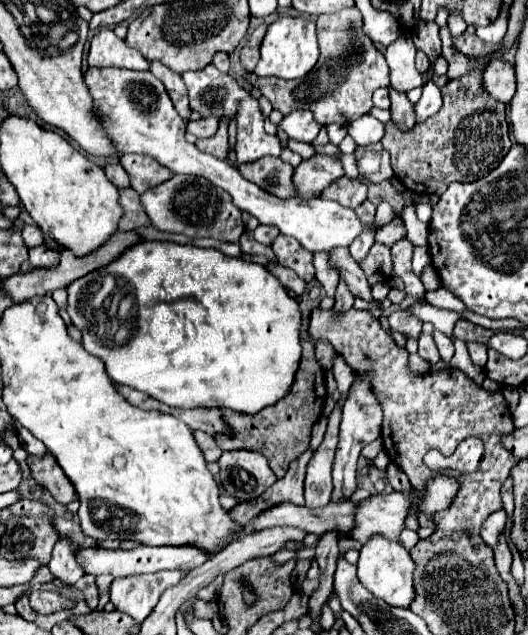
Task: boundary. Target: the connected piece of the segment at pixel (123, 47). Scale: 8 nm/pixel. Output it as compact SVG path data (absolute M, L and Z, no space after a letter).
M102 29L94 35L90 43L88 67L124 67L134 71L146 71L148 61L136 49L118 39L112 29Z

